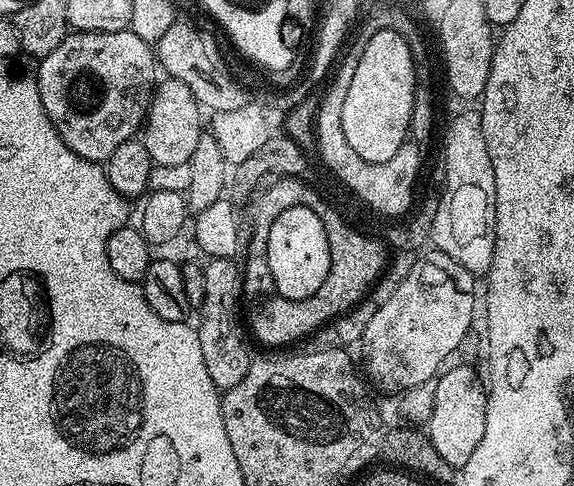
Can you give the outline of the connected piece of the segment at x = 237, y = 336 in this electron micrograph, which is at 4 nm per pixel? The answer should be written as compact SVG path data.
M212 258L207 263L204 268L204 301L198 304L200 324L197 323L195 329L202 346L202 362L206 362L206 374L210 374L217 390L227 390L246 378L246 370L250 370L254 359L253 353L248 353L250 340L242 323L242 312L240 316L242 268L232 258Z

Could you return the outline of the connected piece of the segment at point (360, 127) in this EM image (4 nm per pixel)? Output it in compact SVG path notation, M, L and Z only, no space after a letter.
M394 29L378 30L366 42L366 50L359 59L354 78L351 79L350 90L347 91L346 102L342 103L342 134L346 134L346 142L354 146L359 157L367 162L389 161L409 139L412 111L418 91L416 80L418 81L418 64L413 60L412 50L402 38L402 34Z

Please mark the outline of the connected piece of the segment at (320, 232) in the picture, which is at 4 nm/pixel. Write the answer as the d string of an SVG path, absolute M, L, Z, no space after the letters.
M291 206L274 219L266 242L266 254L269 255L275 295L287 300L310 298L330 274L330 242L322 218L306 206Z

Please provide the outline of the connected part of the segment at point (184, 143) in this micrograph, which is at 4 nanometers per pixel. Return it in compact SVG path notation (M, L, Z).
M164 78L157 83L152 93L152 104L148 107L148 115L142 125L142 141L153 165L182 166L189 163L194 150L202 144L200 115L200 104L194 94L190 94L190 86L186 86L186 82Z

